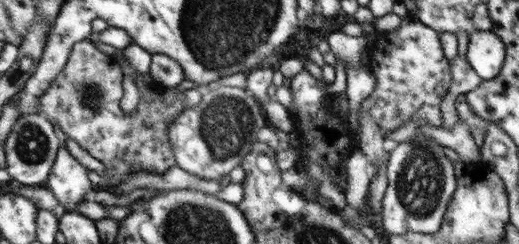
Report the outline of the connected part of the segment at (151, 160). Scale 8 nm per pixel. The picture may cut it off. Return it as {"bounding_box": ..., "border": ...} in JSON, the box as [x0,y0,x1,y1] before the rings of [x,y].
{"bounding_box":[41,39,184,177],"border":[[[91,39],[75,44],[72,51],[72,59],[67,67],[61,71],[58,81],[41,97],[41,111],[43,114],[59,122],[64,133],[74,139],[89,152],[91,157],[99,159],[105,165],[105,171],[109,177],[125,175],[129,171],[151,171],[155,169],[155,174],[162,174],[178,165],[175,159],[174,147],[171,146],[168,129],[174,123],[174,119],[182,113],[184,93],[179,89],[167,88],[152,81],[151,96],[145,92],[140,92],[141,100],[131,114],[125,113],[119,105],[123,97],[123,70],[121,64],[117,62],[115,56],[105,55],[97,47],[91,45]]]}

